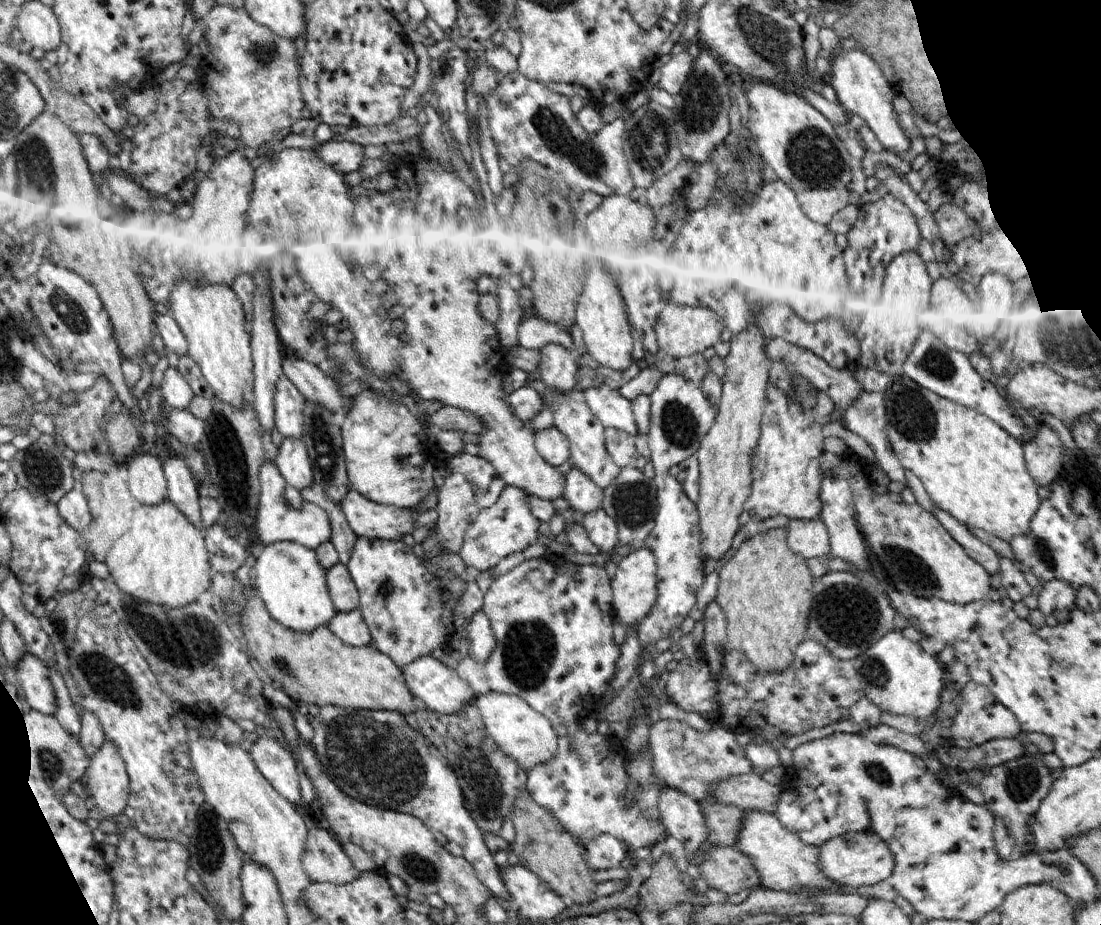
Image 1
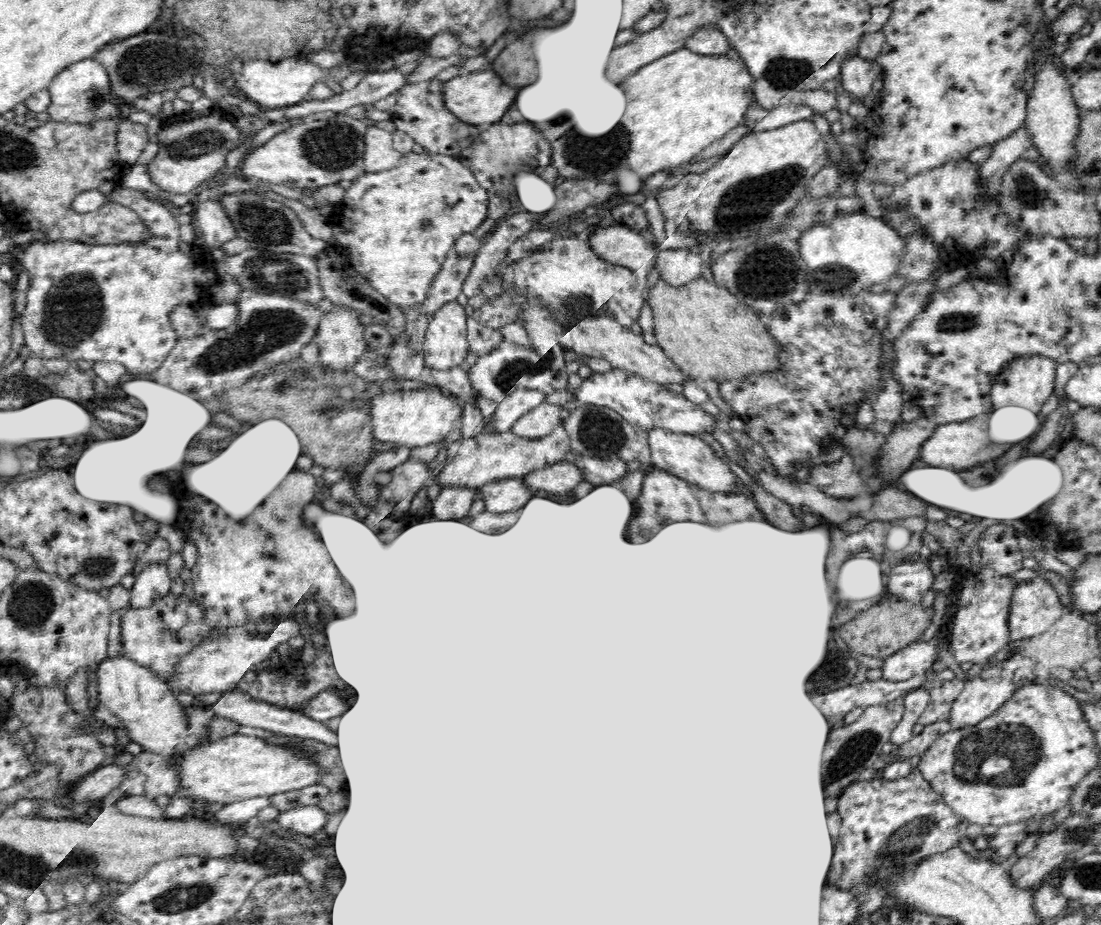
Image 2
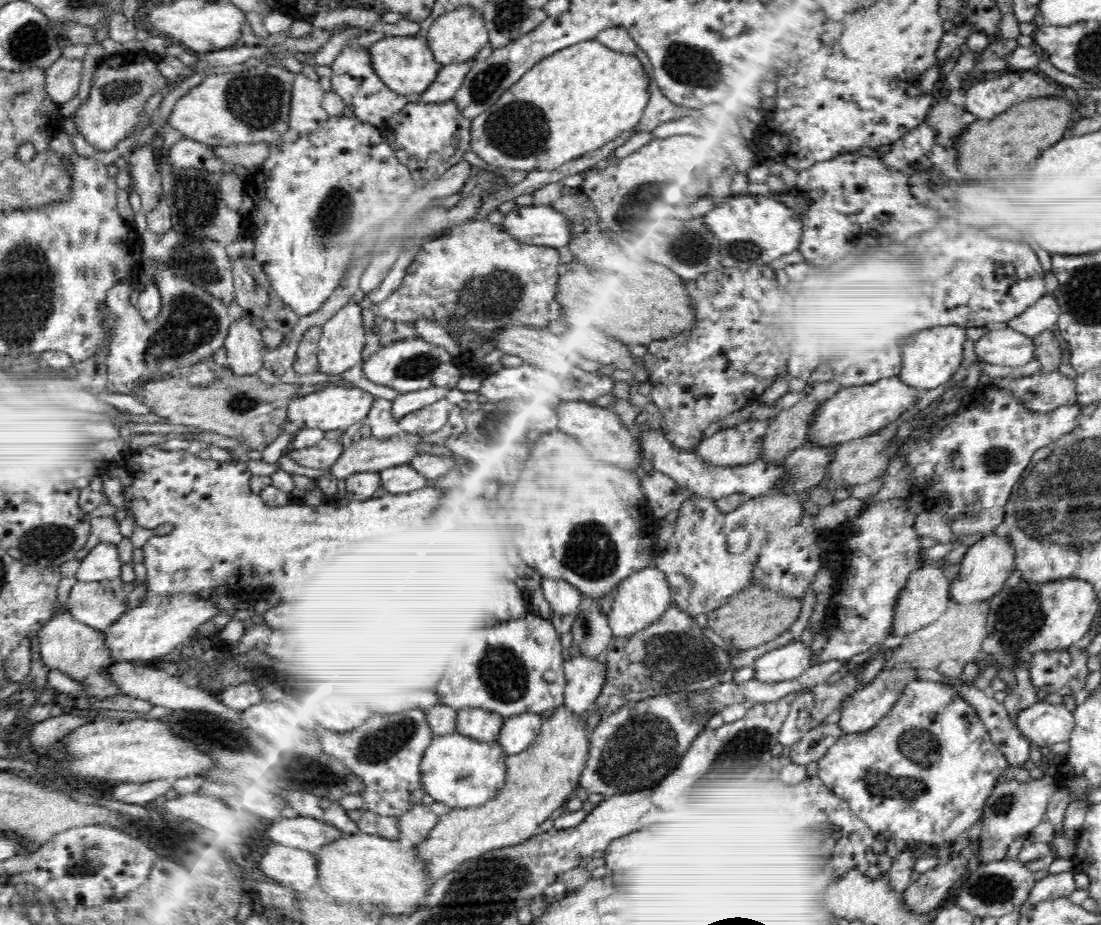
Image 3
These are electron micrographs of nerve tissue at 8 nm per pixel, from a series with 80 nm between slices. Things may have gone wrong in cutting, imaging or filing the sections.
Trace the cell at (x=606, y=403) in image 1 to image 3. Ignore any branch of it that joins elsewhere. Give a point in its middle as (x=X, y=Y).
(x=407, y=402)

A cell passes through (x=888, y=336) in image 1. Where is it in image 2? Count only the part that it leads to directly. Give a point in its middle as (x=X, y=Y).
(x=507, y=160)

